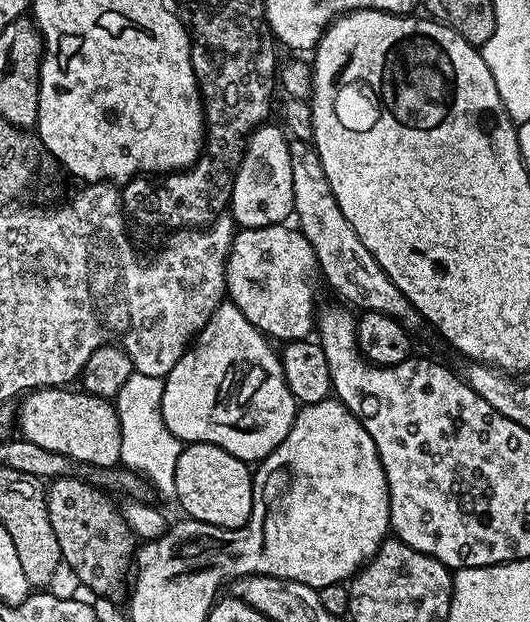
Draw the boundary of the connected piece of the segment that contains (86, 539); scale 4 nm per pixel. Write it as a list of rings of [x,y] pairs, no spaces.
[[[74,478],[56,479],[46,487],[48,517],[52,521],[52,533],[60,545],[62,562],[96,594],[106,599],[118,599],[122,595],[122,586],[128,583],[128,572],[136,555],[136,536],[126,524],[123,512],[114,508],[109,496],[85,478]]]

